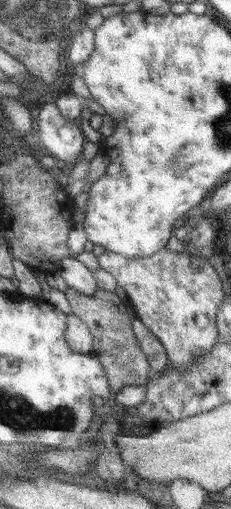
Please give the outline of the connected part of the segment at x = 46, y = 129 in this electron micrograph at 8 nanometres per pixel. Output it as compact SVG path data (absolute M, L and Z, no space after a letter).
M57 99L49 104L43 105L40 109L38 119L40 141L48 150L48 153L54 155L57 159L66 161L75 166L82 159L83 145L87 142L83 136L83 129L81 129L79 122L65 117L61 113Z

